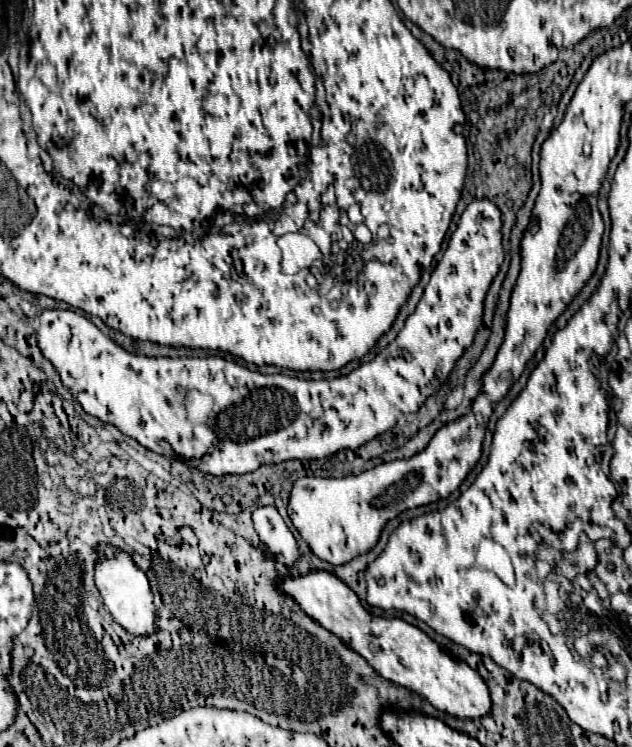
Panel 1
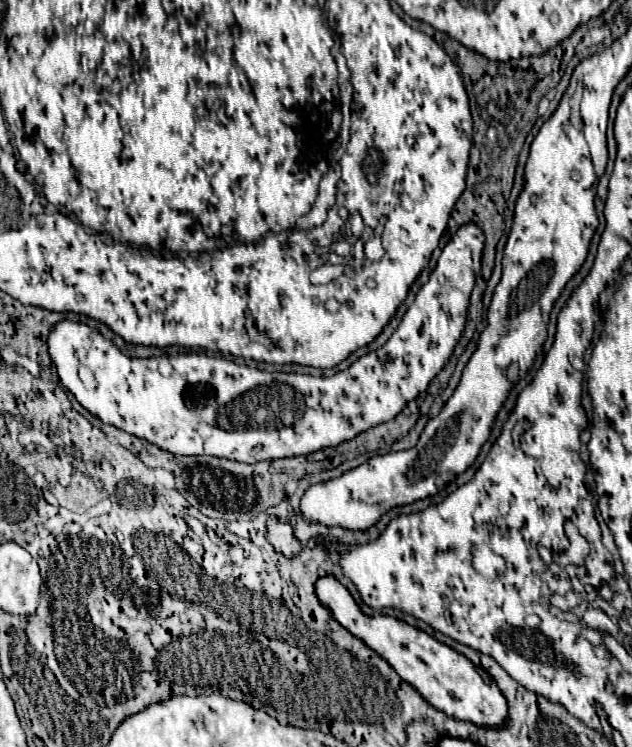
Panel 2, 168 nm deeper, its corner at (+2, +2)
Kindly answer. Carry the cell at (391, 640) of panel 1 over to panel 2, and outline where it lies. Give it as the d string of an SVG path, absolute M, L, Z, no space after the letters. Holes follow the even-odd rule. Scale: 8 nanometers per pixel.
M323 577L317 581L317 597L323 605L331 609L333 617L345 629L349 629L355 637L363 639L367 647L379 653L401 675L403 681L413 685L425 697L425 701L429 701L439 711L481 727L501 727L509 719L507 701L499 687L495 683L487 685L479 673L479 667L465 655L457 653L445 643L439 643L425 631L407 625L405 621L397 621L387 615L363 615L351 593L335 577Z

